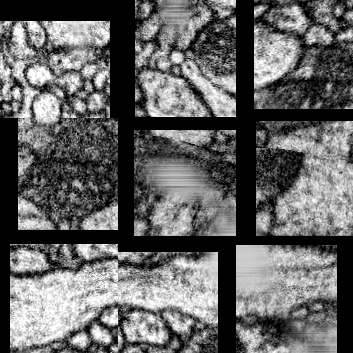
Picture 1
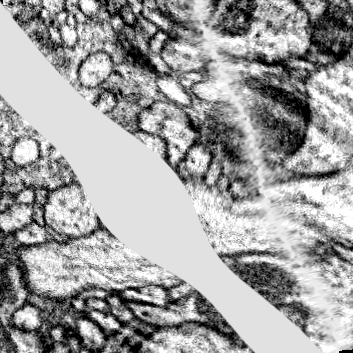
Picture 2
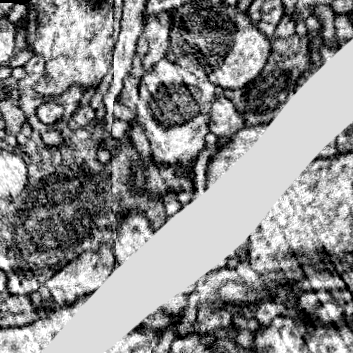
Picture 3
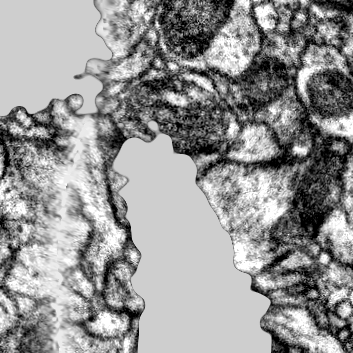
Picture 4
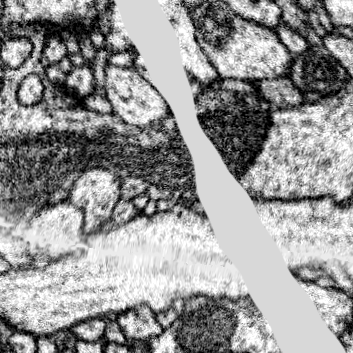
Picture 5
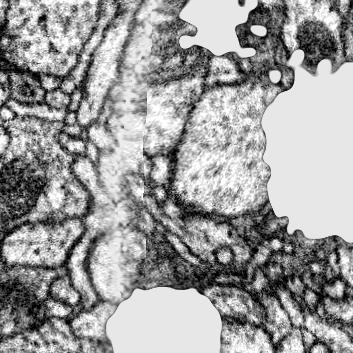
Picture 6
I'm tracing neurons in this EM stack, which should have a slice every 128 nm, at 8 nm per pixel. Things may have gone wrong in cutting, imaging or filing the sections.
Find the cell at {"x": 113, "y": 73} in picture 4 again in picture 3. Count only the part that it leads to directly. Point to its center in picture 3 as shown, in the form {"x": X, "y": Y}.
{"x": 156, "y": 28}

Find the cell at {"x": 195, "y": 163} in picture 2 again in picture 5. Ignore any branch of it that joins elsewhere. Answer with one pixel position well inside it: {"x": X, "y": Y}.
{"x": 123, "y": 212}

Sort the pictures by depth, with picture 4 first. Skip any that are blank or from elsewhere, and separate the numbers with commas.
4, 6, 3, 1, 5, 2

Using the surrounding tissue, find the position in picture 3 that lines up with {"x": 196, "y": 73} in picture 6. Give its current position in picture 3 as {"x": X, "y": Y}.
{"x": 213, "y": 128}

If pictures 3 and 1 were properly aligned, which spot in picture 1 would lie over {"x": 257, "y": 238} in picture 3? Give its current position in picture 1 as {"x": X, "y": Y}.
{"x": 272, "y": 216}

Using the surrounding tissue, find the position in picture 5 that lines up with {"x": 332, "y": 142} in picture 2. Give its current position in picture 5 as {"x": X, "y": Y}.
{"x": 299, "y": 166}

